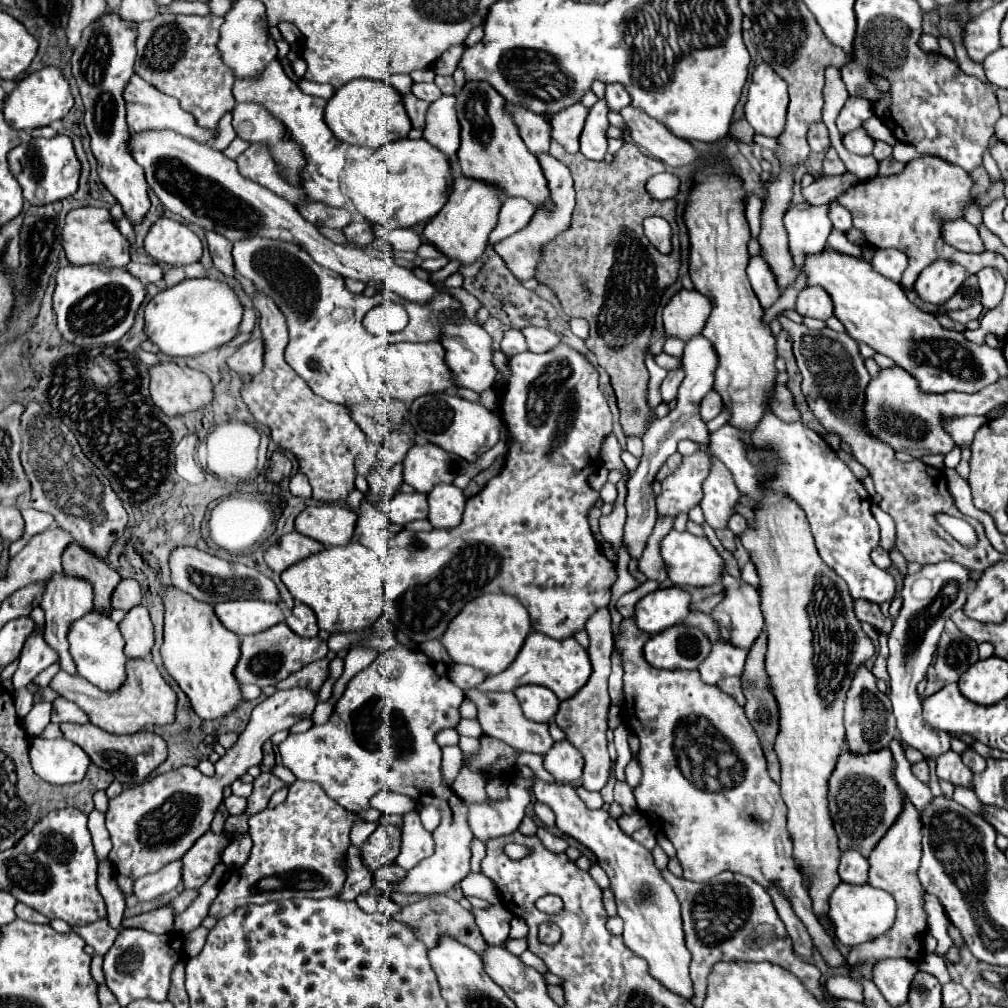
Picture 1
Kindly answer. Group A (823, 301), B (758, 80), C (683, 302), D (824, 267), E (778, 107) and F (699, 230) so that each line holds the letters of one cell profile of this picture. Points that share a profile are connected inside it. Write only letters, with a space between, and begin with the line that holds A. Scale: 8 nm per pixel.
A
B E
C
D
F

